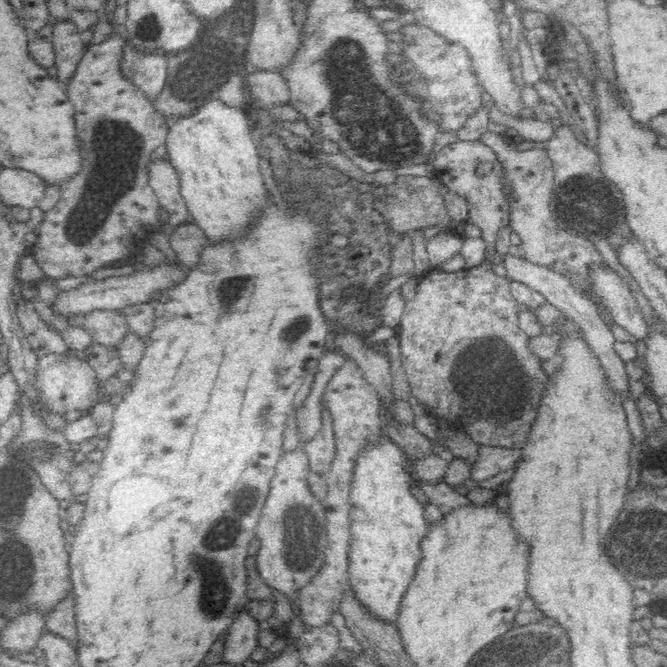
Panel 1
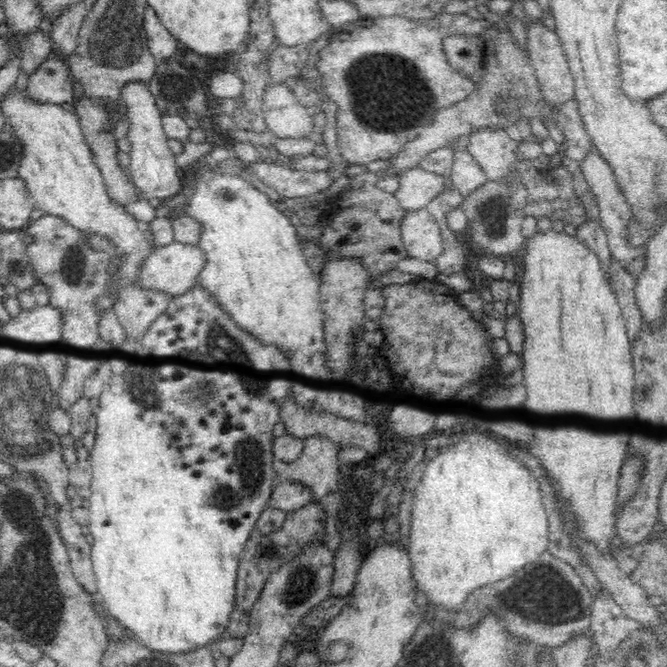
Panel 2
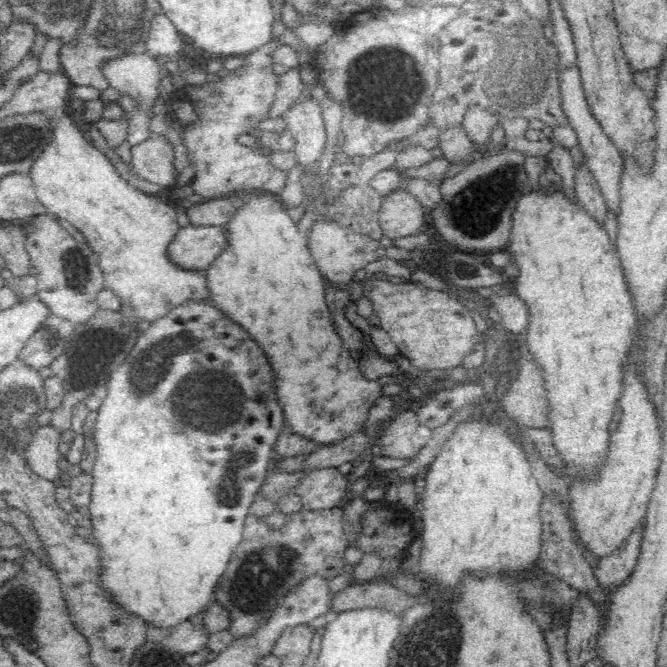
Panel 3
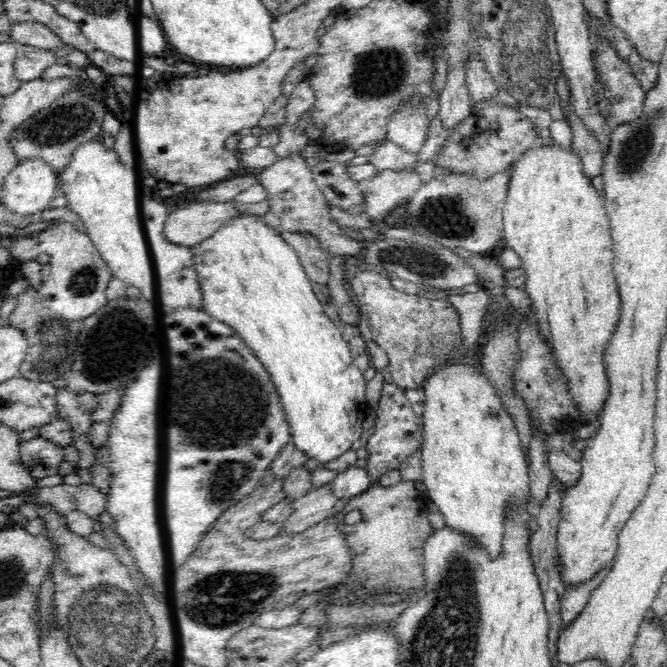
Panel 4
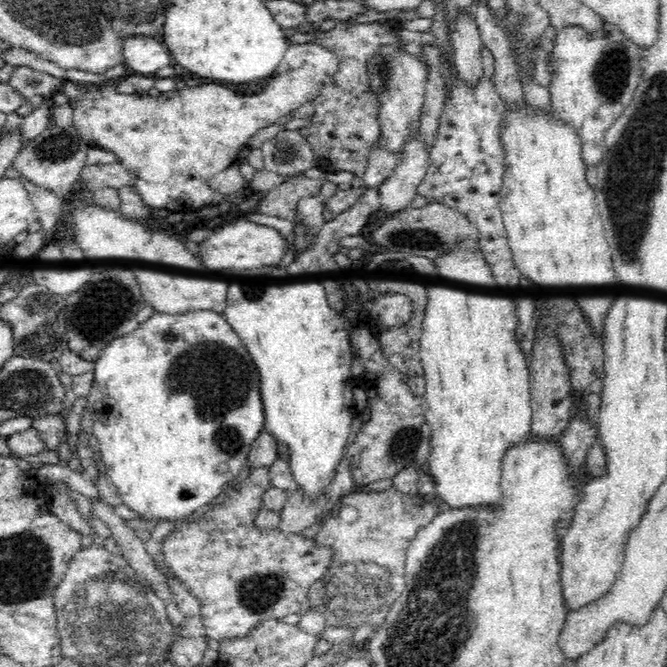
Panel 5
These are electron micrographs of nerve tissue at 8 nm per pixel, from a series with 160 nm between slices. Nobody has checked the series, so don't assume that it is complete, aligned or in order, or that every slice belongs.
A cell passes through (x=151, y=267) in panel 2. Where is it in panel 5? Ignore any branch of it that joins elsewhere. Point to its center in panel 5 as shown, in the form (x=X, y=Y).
(x=244, y=246)

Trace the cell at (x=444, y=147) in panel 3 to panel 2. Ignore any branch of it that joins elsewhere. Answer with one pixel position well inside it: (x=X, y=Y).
(x=467, y=175)

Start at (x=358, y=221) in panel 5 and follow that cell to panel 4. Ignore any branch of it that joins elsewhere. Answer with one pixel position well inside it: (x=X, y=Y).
(x=317, y=262)

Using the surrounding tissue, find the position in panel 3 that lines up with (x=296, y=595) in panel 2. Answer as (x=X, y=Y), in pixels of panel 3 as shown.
(x=297, y=588)

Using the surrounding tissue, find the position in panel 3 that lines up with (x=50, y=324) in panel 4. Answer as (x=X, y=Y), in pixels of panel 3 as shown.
(x=42, y=321)

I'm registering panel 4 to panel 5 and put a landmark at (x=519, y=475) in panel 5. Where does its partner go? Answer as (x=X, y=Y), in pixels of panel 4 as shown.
(x=513, y=486)

